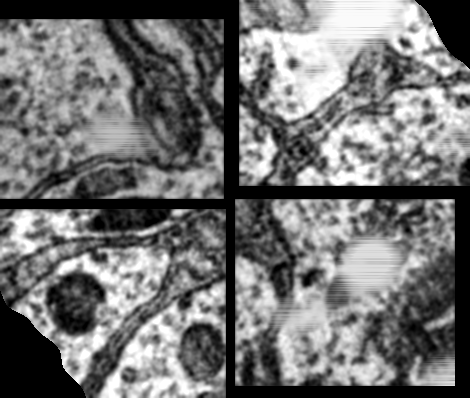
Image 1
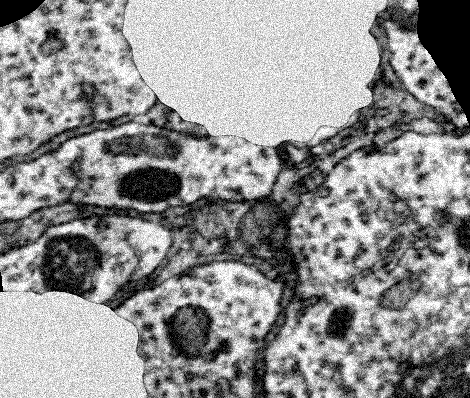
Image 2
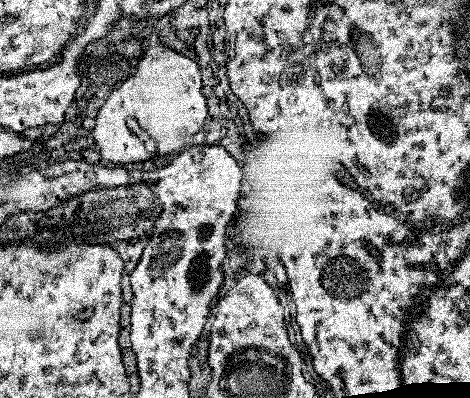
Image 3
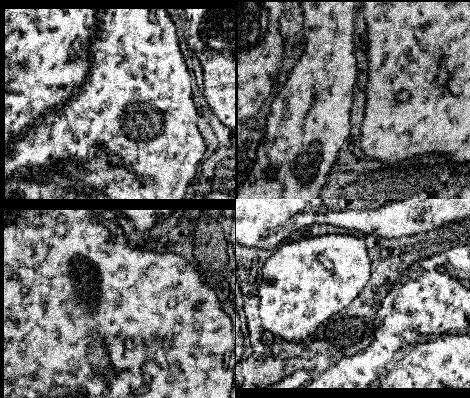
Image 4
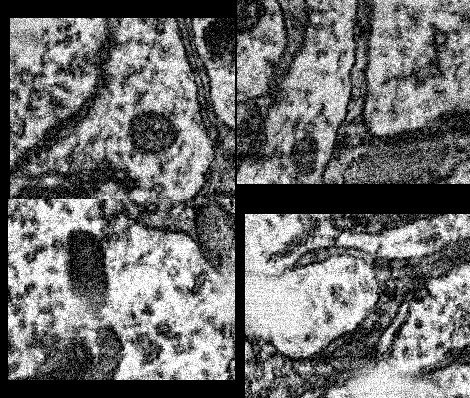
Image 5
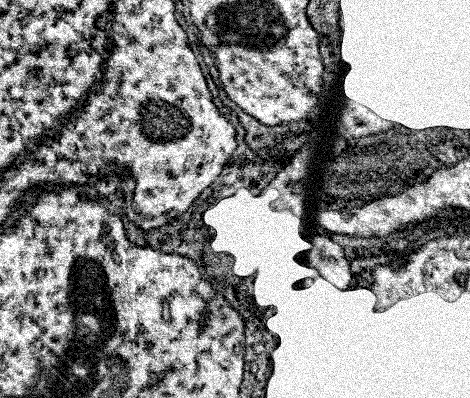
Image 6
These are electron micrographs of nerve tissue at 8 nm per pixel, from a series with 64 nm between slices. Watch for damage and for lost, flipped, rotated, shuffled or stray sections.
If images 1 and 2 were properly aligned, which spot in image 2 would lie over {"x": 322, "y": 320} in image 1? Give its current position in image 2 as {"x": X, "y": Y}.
{"x": 312, "y": 348}

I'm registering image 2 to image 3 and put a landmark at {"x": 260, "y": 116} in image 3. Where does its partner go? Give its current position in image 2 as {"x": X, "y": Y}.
{"x": 321, "y": 200}

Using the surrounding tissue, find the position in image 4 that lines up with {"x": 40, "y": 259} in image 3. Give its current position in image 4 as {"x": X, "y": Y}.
{"x": 438, "y": 159}

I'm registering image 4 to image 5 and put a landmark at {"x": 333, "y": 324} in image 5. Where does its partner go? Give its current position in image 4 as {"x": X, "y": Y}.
{"x": 323, "y": 299}

